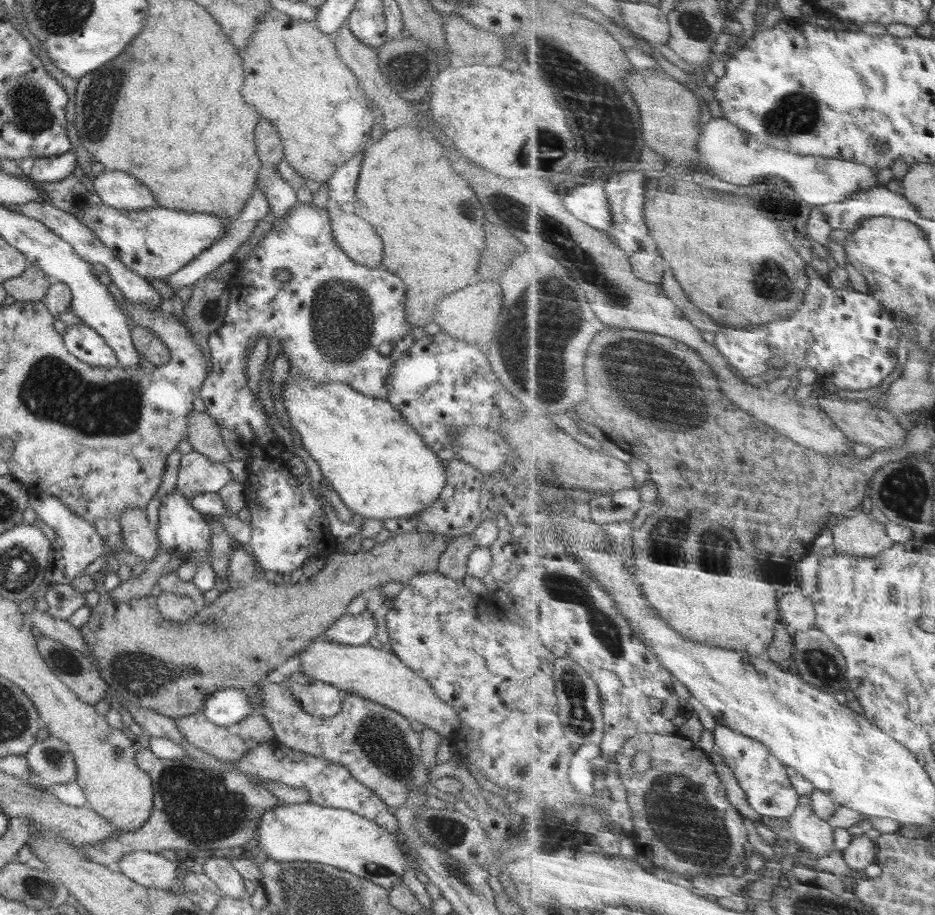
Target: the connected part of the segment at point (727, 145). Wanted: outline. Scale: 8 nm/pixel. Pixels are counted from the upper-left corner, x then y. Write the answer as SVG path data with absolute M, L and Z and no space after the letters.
M724 117L712 119L707 124L706 133L701 137L699 150L706 156L706 162L710 167L709 175L720 176L719 179L726 182L748 186L748 184L760 182L760 178L768 174L780 174L790 180L806 202L811 202L818 207L844 202L854 195L882 186L876 180L878 170L872 169L868 164L779 150L751 136Z

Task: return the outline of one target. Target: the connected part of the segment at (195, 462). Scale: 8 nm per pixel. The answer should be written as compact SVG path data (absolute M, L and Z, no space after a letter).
M193 450L181 456L176 490L191 499L202 493L217 493L230 480L232 471L226 464L208 460Z

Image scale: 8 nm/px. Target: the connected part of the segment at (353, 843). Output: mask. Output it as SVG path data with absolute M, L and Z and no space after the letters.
M310 801L287 805L280 803L268 809L260 819L257 840L261 855L272 860L326 864L370 880L385 889L401 882L402 875L412 866L411 858L402 854L396 835L390 834L374 820Z

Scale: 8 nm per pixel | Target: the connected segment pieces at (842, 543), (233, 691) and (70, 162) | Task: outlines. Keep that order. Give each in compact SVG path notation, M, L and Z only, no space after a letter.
M871 513L844 518L833 533L836 552L845 555L880 556L897 543L889 535L887 524L878 522Z
M234 687L211 693L202 711L209 722L229 729L233 729L253 712L252 706L248 704L247 692Z
M74 150L54 156L26 157L18 161L18 166L31 180L46 183L62 181L80 171Z

